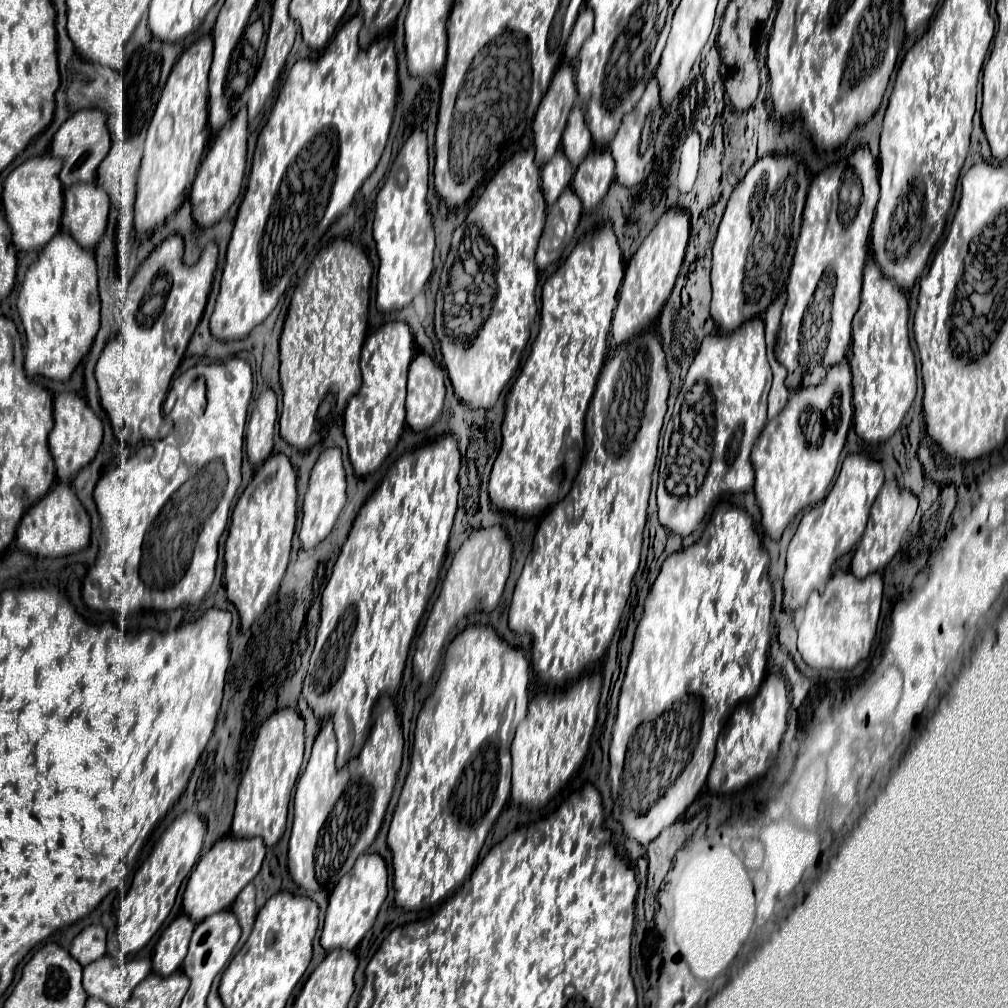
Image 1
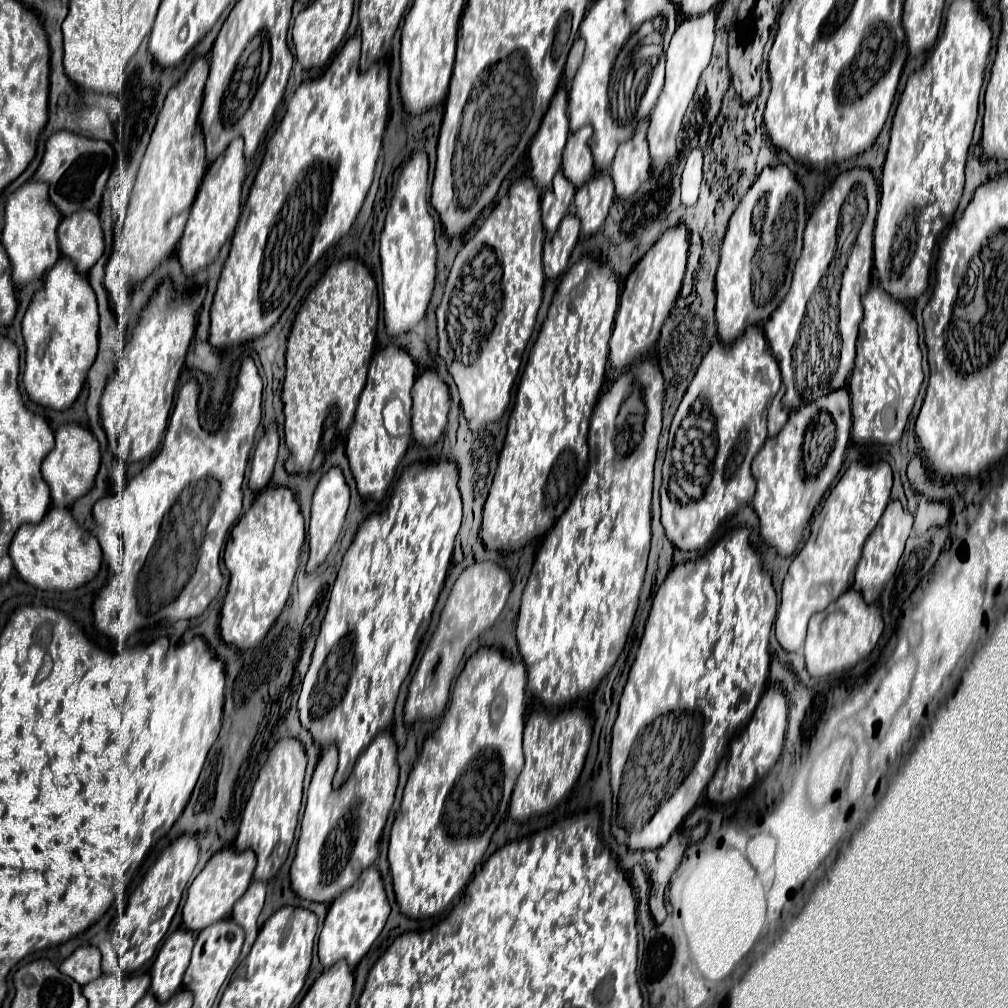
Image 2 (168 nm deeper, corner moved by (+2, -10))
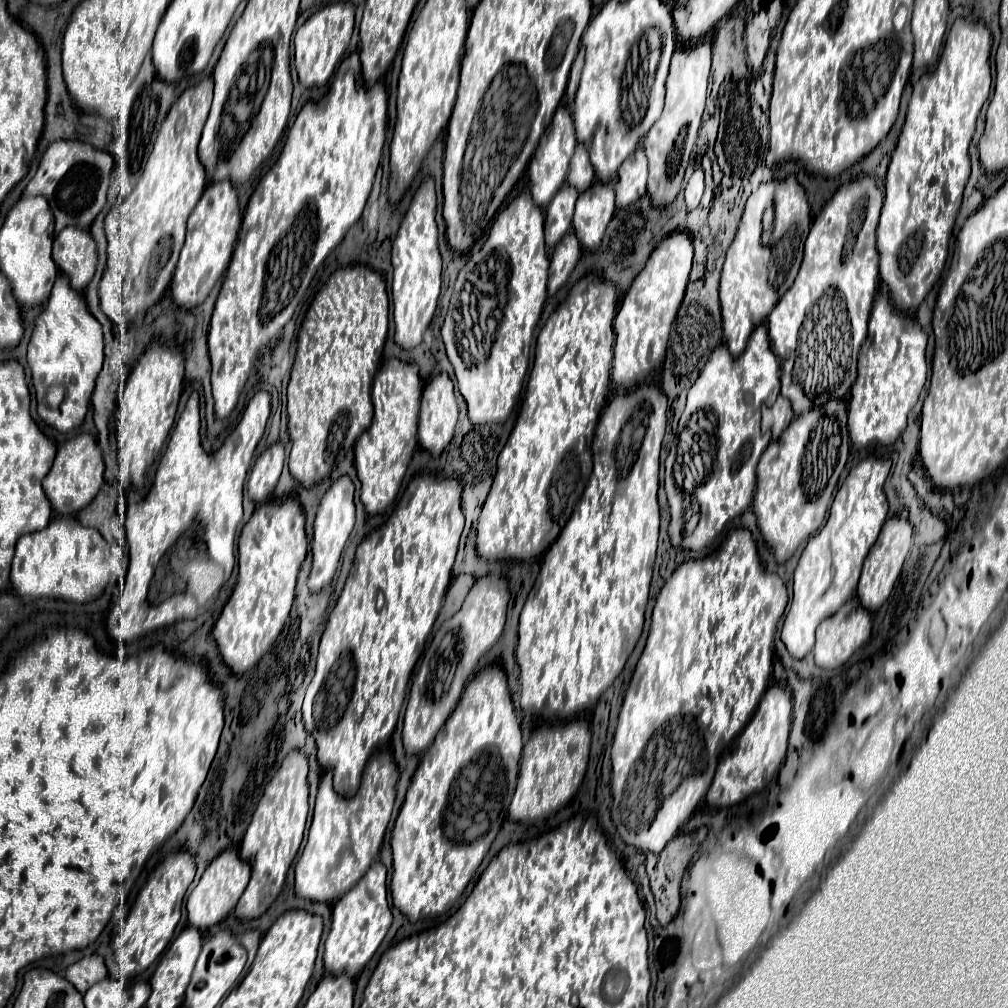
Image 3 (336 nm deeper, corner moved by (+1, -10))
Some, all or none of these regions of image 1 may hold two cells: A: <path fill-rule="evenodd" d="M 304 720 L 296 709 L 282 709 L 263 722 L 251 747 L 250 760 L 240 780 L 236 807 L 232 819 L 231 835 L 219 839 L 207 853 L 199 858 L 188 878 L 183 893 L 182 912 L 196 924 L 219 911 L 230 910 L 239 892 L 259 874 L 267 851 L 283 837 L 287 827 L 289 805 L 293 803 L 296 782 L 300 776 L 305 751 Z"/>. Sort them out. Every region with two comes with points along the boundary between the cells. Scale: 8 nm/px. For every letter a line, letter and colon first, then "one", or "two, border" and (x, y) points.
A: two, border (231, 835), (236, 838), (258, 836), (268, 849)

